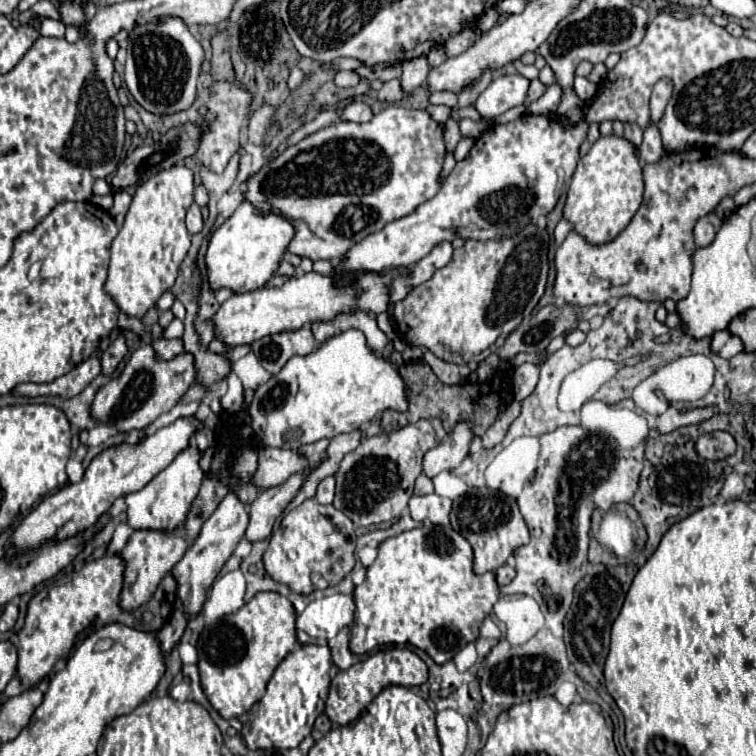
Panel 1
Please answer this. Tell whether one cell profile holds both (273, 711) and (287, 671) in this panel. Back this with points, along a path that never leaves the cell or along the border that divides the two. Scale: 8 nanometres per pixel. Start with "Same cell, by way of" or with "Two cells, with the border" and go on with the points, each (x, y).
Same cell, by way of (277, 701)

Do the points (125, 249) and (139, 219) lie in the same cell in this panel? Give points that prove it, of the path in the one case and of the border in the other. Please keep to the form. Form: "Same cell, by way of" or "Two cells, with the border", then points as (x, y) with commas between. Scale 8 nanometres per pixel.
Same cell, by way of (130, 249)

